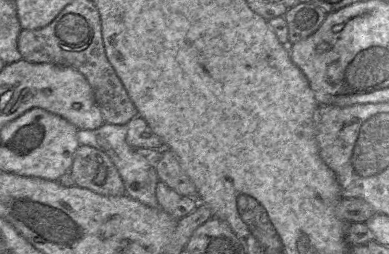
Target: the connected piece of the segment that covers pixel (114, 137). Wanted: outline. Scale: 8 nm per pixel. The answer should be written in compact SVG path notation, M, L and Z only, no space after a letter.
M106 122L97 129L78 129L77 132L77 138L81 145L94 147L108 155L123 180L126 195L146 206L158 208L159 204L156 198L156 187L160 180L155 169L139 156L134 148L128 145L126 136L127 125L116 125Z

